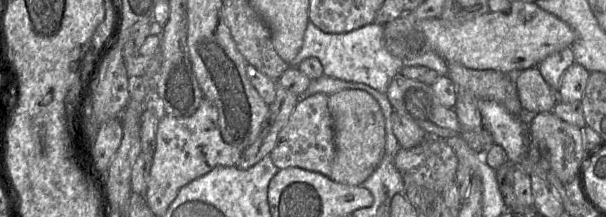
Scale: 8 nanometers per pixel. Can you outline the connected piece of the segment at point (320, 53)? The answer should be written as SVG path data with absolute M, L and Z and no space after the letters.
M309 21L303 45L289 65L297 67L306 58L316 57L322 63L324 75L364 83L386 95L393 78L406 66L425 66L439 75L447 75L447 62L433 51L406 58L391 55L383 44L383 32L384 25L373 22L347 33L331 34L321 31Z

